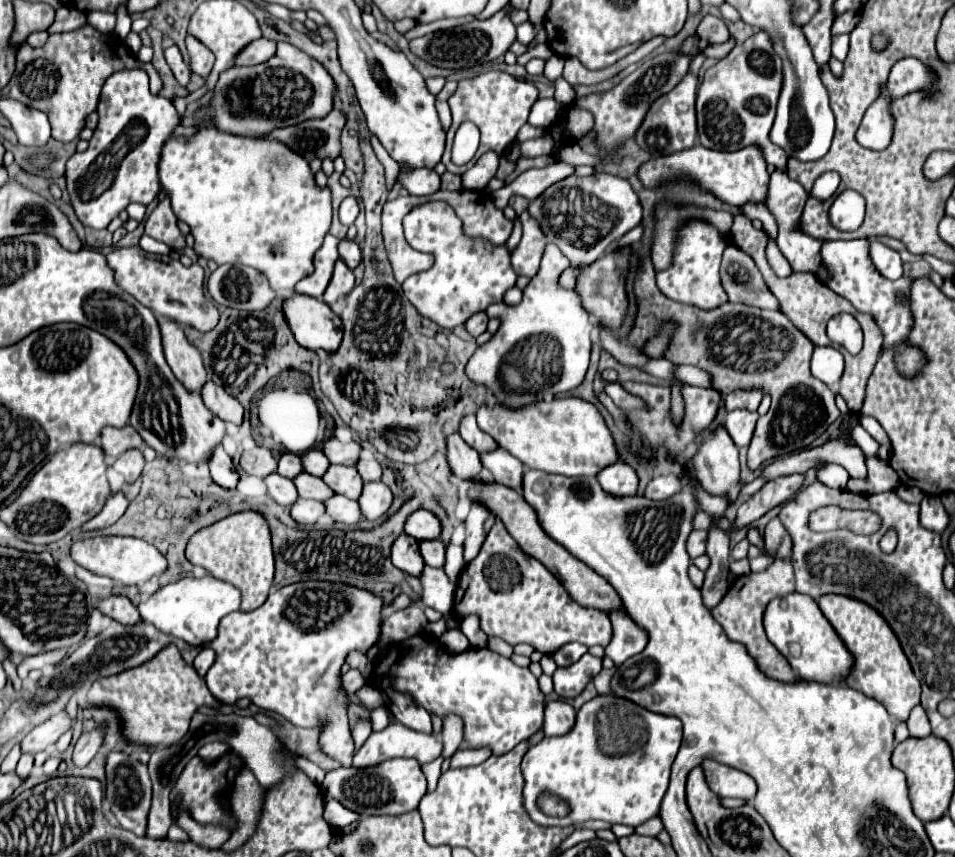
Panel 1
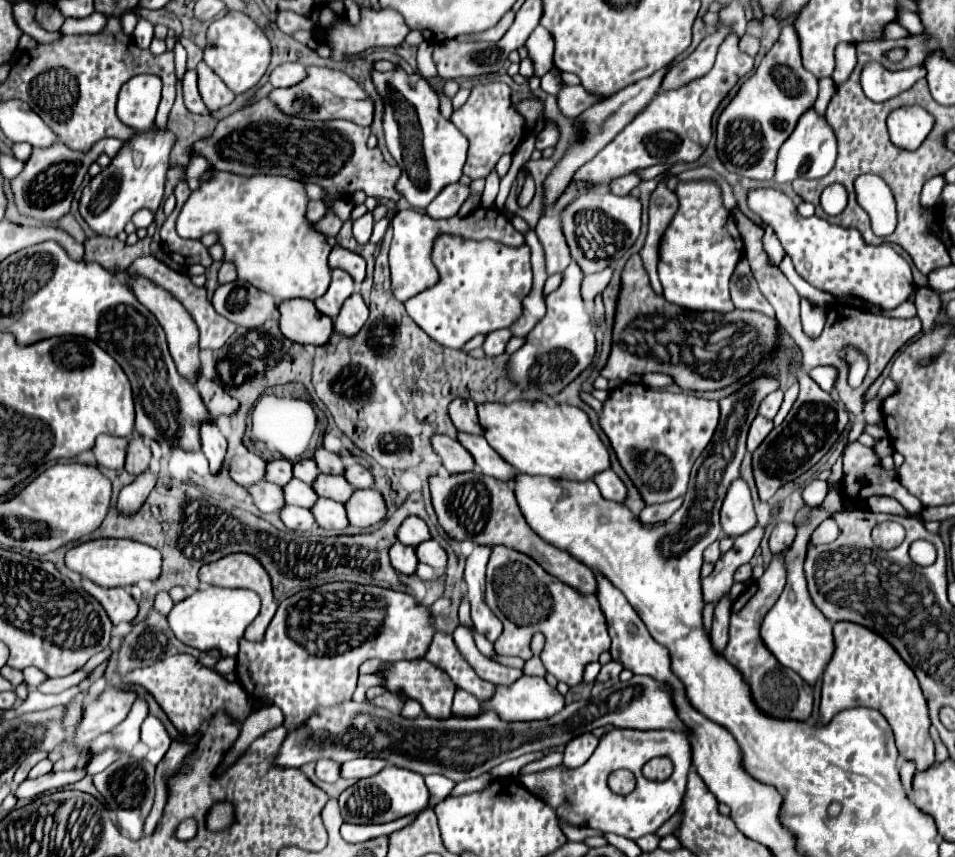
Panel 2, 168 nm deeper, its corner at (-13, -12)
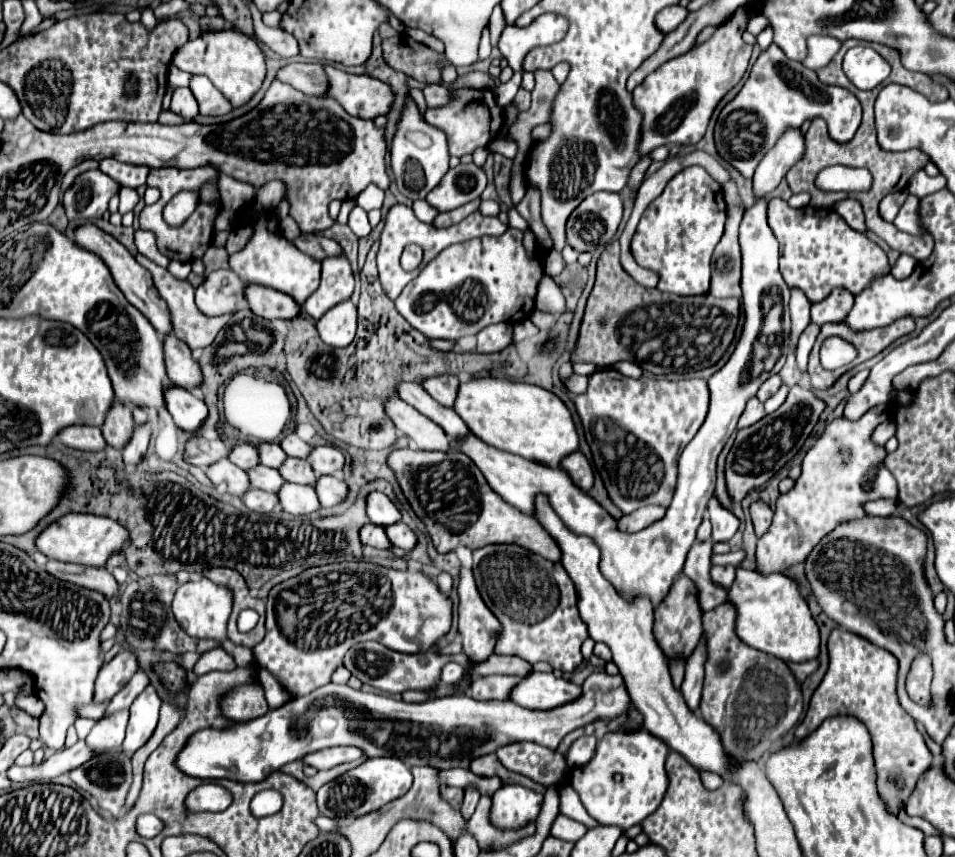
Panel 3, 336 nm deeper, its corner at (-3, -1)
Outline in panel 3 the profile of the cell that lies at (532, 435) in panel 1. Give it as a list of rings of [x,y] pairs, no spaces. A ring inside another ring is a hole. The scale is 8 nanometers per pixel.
[[[494,377],[472,379],[460,383],[454,411],[458,411],[470,431],[484,443],[548,467],[560,467],[564,457],[580,449],[568,407],[552,391],[538,385]]]

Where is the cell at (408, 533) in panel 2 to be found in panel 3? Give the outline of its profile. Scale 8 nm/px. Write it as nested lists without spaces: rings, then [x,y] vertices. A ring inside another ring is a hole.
[[[370,493],[368,497],[368,517],[374,525],[388,527],[402,519],[402,513],[384,493]]]

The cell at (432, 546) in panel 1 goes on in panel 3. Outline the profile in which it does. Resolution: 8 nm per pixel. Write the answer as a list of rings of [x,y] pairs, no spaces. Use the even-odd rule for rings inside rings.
[[[398,523],[398,525],[386,527],[386,535],[390,537],[394,547],[400,547],[404,551],[412,551],[416,547],[416,543],[418,543],[416,533],[406,523]]]

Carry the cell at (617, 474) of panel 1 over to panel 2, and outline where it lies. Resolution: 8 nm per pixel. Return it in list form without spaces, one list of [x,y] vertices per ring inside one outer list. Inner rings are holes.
[[[604,470],[604,472],[598,472],[594,476],[594,482],[596,486],[600,488],[602,496],[606,500],[614,500],[614,502],[624,502],[626,498],[626,488],[622,484],[622,480],[612,472],[612,470]]]

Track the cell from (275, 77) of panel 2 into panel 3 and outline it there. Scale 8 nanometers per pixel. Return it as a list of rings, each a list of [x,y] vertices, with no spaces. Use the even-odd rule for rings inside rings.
[[[288,63],[276,73],[276,79],[306,95],[322,95],[326,91],[326,75],[320,63]]]

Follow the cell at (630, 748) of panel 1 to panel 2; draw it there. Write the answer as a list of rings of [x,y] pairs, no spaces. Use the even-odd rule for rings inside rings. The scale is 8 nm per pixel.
[[[614,728],[612,732],[602,736],[596,752],[584,766],[574,770],[558,766],[554,770],[546,770],[538,774],[524,774],[518,778],[518,782],[532,792],[534,788],[544,790],[542,800],[558,812],[560,820],[566,820],[574,826],[590,826],[600,832],[614,832],[624,838],[636,840],[646,834],[654,834],[680,808],[686,792],[688,754],[690,754],[690,742],[688,736],[684,736],[684,732]],[[656,756],[668,756],[674,764],[674,774],[664,782],[644,780],[642,776],[642,766]],[[620,768],[626,768],[636,776],[636,790],[626,798],[616,796],[606,782],[608,776]]]

